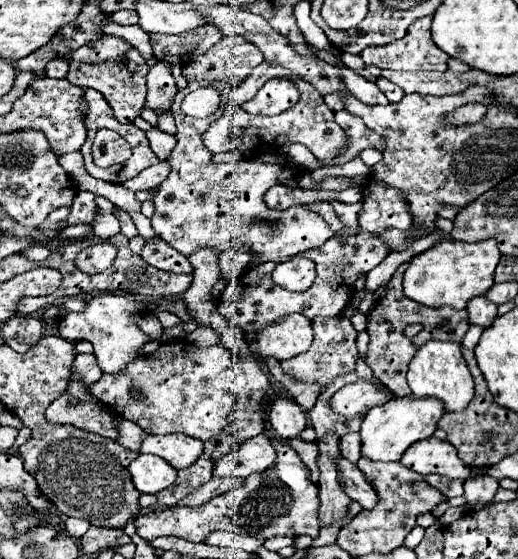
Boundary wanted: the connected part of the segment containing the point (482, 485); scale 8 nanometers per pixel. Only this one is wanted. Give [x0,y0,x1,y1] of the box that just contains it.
[465,476,499,504]

